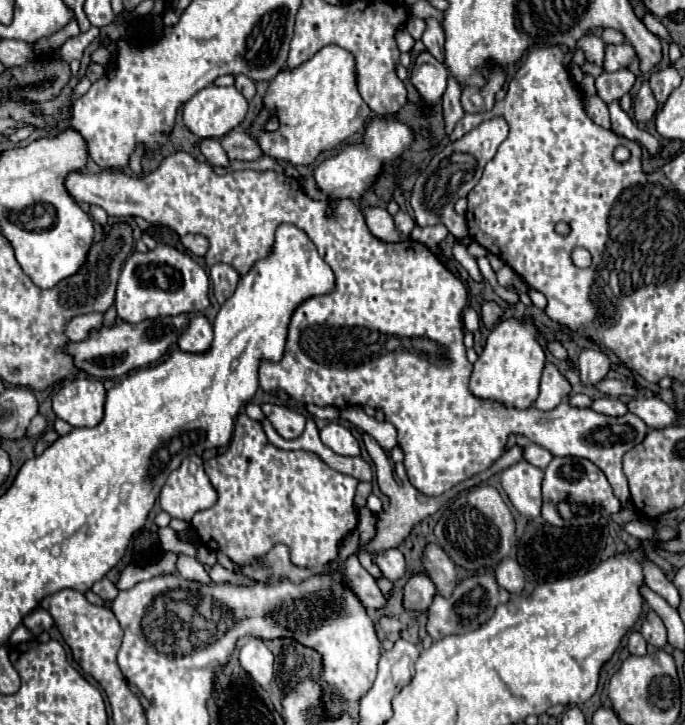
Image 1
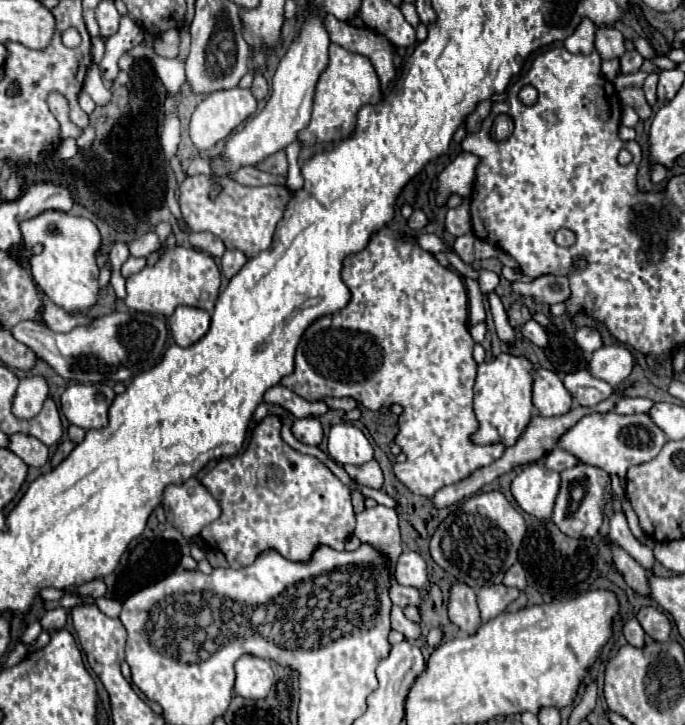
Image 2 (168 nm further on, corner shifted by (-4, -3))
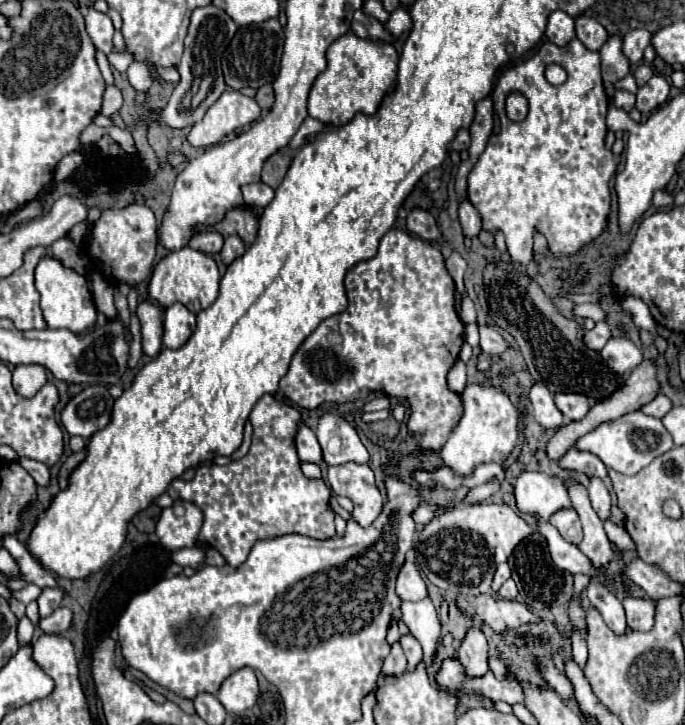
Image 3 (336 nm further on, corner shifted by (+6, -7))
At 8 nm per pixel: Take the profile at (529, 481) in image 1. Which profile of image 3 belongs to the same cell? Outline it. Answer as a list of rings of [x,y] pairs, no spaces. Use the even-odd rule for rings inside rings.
[[[522,471],[514,483],[514,497],[520,513],[538,515],[548,521],[558,509],[570,507],[566,485],[552,475],[538,471]]]

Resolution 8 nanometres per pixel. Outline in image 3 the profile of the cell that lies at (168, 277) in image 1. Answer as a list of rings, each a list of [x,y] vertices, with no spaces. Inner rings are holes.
[[[182,247],[180,251],[168,253],[154,267],[146,291],[148,291],[148,297],[164,309],[174,305],[174,303],[182,303],[192,313],[198,313],[198,311],[206,309],[216,299],[218,283],[220,283],[220,273],[218,273],[216,261],[210,259],[206,253],[194,251],[190,247]]]

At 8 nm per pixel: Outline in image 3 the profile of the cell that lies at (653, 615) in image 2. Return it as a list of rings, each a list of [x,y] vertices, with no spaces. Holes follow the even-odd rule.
[[[626,597],[624,609],[628,617],[628,627],[634,631],[648,631],[654,625],[656,607],[652,601],[640,599],[640,597]]]

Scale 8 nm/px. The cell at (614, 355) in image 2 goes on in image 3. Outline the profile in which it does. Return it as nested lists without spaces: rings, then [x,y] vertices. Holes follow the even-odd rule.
[[[628,337],[610,339],[608,345],[604,345],[604,349],[600,351],[600,357],[606,363],[606,367],[618,377],[630,373],[642,363],[642,351]]]

